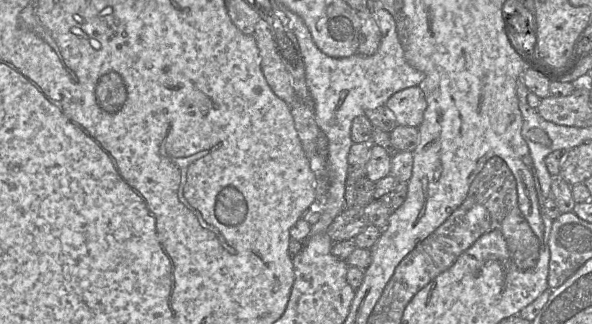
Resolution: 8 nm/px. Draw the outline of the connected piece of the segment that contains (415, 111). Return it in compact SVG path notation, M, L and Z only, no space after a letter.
M413 86L394 93L385 107L398 125L418 127L423 120L427 102L422 89Z

